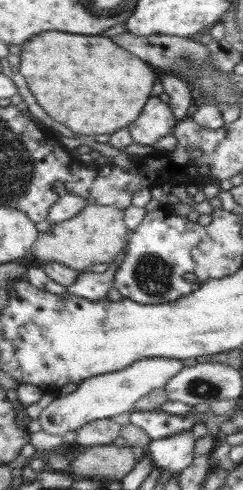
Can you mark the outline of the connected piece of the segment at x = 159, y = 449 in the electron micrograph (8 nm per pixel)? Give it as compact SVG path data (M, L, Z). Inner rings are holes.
M181 430L165 438L151 440L148 445L148 457L153 465L161 467L163 471L170 470L172 473L180 474L195 457L195 441L191 430Z

